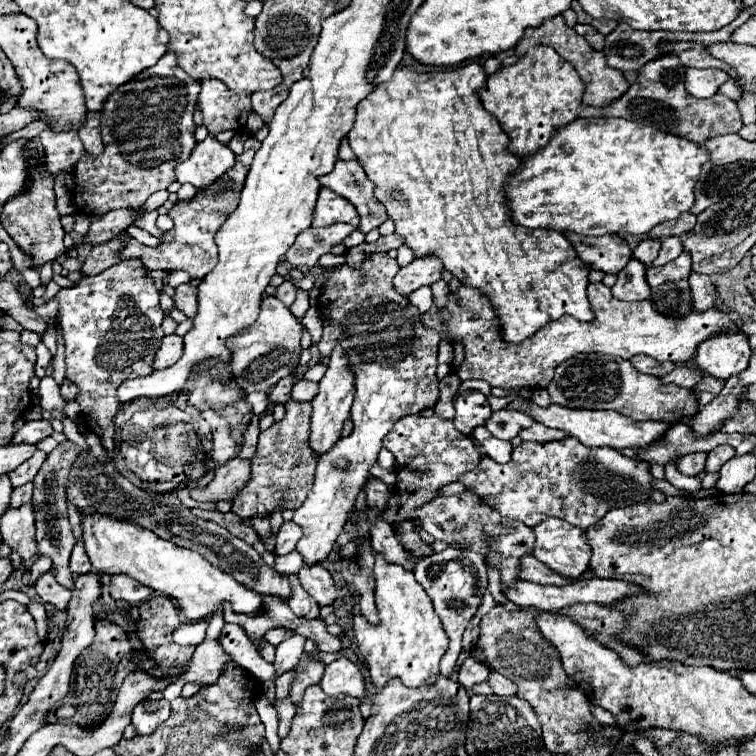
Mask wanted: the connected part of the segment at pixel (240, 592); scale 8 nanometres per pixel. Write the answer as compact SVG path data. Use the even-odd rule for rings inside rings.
M99 510L81 512L81 540L93 564L91 572L127 574L147 588L159 590L161 594L179 600L179 608L187 620L209 618L213 610L223 608L225 600L231 602L235 612L257 614L261 610L261 596L257 592L245 588L219 568L213 568L199 552L169 544L155 532L133 524L131 520L119 520L109 514L101 514Z

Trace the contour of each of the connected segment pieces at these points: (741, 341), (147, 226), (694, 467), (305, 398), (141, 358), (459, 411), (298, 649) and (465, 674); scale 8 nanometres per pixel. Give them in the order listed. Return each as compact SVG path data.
M741 330L721 332L711 336L709 340L703 340L695 354L697 366L703 372L721 380L743 372L749 364L749 358L749 338Z
M153 210L153 212L141 212L139 216L135 216L133 226L141 228L141 230L147 230L149 234L153 234L153 236L159 238L163 232L155 228L155 220L157 220L157 210Z
M699 452L699 454L687 454L687 456L679 458L679 460L675 462L675 466L677 466L677 470L679 470L681 474L699 476L699 474L703 474L705 458L707 458L707 454L703 454L703 452Z
M299 380L297 384L293 384L291 388L291 398L297 402L309 402L315 396L315 382L307 382L307 380Z
M131 258L107 268L97 276L81 278L71 288L61 288L53 300L59 302L57 324L65 340L67 378L79 388L75 400L81 406L81 416L93 434L97 434L99 438L113 438L113 418L121 408L117 400L117 388L125 380L143 378L153 372L153 356L163 338L163 310L159 306L159 290L149 278L149 270L145 268L145 264L139 258Z
M467 390L467 392L461 392L459 398L455 400L453 424L459 432L469 436L473 432L473 428L483 426L491 414L493 414L493 410L489 406L487 396L479 390Z
M293 634L291 638L287 638L287 640L283 640L275 650L277 650L277 654L275 654L275 662L273 662L273 666L275 666L275 676L279 676L279 674L283 674L283 672L287 672L287 670L293 670L295 666L297 666L297 662L301 660L301 656L303 656L303 644L305 644L305 636L301 636L301 634Z
M471 652L469 656L463 660L463 664L459 666L459 682L465 686L465 688L471 688L473 684L479 684L479 682L485 682L485 676L489 674L489 668L479 662Z

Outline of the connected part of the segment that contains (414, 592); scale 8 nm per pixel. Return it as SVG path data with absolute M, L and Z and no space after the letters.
M375 552L375 604L379 622L371 624L359 610L357 594L353 594L353 630L357 650L367 662L371 680L377 688L387 684L391 678L401 678L405 686L431 684L439 672L439 660L447 650L447 634L441 628L439 616L433 612L431 600L427 598L415 576L399 564L391 564L383 554Z

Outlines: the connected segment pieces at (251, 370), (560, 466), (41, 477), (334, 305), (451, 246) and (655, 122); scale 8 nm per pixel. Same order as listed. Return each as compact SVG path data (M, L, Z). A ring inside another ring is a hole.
M275 296L263 298L257 322L245 332L239 332L237 336L229 338L229 350L233 352L231 368L237 386L243 392L255 392L255 390L267 392L281 378L289 376L299 364L301 336L303 336L303 324L299 322L299 318L295 318L291 310L285 304L281 304L281 300L277 300Z
M571 436L559 440L559 442L521 442L513 448L511 460L507 464L497 464L495 460L489 460L487 456L481 458L475 470L469 470L465 476L461 476L461 484L483 498L487 504L497 508L501 516L509 516L513 520L519 520L527 526L537 526L549 516L557 516L581 530L587 530L595 522L599 522L609 510L623 508L629 504L641 504L649 500L649 492L653 492L653 476L649 472L651 464L643 460L633 460L623 456L621 452L613 452L611 448L587 448L579 440L573 440Z
M63 440L57 448L47 456L43 466L39 468L33 480L33 512L35 512L35 526L37 526L37 548L41 556L51 558L51 570L55 572L55 580L61 582L65 588L73 588L73 572L69 570L69 556L75 546L75 536L71 532L71 524L67 520L67 476L71 466L75 464L81 448L71 440Z
M373 254L363 264L363 274L365 274L363 282L349 284L347 268L345 266L335 266L331 278L327 278L323 282L321 294L319 294L319 310L323 314L323 338L319 342L319 352L323 356L327 356L333 350L335 340L345 348L345 352L349 356L349 366L355 372L355 390L357 392L355 392L353 408L351 408L351 416L349 416L351 422L353 422L353 432L349 436L341 438L329 452L325 452L319 458L317 468L315 468L313 488L307 494L307 500L303 502L303 506L297 508L295 516L293 516L293 522L303 528L303 536L297 542L297 552L303 554L303 562L305 564L317 564L317 562L325 560L327 554L331 552L331 548L333 548L343 524L349 518L349 512L353 510L355 498L357 498L359 490L363 488L363 484L367 480L369 468L377 462L377 454L381 450L381 440L393 428L393 424L399 418L407 416L407 414L419 414L421 410L433 408L435 402L439 400L439 390L437 390L439 380L435 376L439 340L437 340L437 332L427 330L427 328L421 326L419 310L413 306L413 318L365 318L363 316L363 314L369 312L369 302L373 298L381 300L379 304L381 304L381 310L385 308L385 312L391 310L395 304L401 306L401 308L409 308L411 306L409 300L393 288L393 276L397 272L399 272L397 260L391 260L387 254ZM339 458L347 460L345 468L335 466L335 460L339 460Z
M469 62L465 66L459 68L451 68L451 70L439 70L439 72L415 72L409 66L397 66L393 72L393 78L385 84L381 84L377 88L377 96L375 100L363 100L357 104L357 118L353 128L349 130L347 138L349 138L349 146L355 152L355 158L361 162L367 178L375 184L375 198L387 208L389 218L395 222L395 232L399 236L403 236L405 244L409 248L413 248L415 256L425 256L425 254L437 254L443 260L443 266L457 276L463 284L467 286L475 286L479 288L485 296L491 298L491 304L495 306L499 318L501 318L501 328L503 328L503 338L507 342L521 342L525 340L529 334L537 332L541 326L545 326L551 320L561 318L563 314L571 314L579 320L593 320L593 312L587 300L587 274L589 274L589 266L583 264L579 260L579 256L575 256L575 248L573 244L563 236L563 232L557 230L549 230L549 228L523 228L519 224L515 224L511 220L509 208L505 204L505 182L509 176L513 176L517 172L517 168L521 166L521 160L511 154L509 148L509 136L501 130L501 126L497 124L497 120L483 108L479 92L485 88L485 70L477 64L477 62Z
M659 56L639 68L637 80L629 86L629 90L621 98L613 100L611 104L607 104L603 108L583 106L581 116L585 116L585 118L617 116L617 118L625 118L625 120L635 120L641 126L653 126L663 132L685 136L687 140L697 142L697 144L703 144L715 136L733 134L733 132L741 130L741 126L743 126L741 114L739 114L737 104L731 98L715 94L713 98L697 100L685 92L683 84L685 84L685 68L683 68L683 76L681 76L681 62L677 60L677 56Z

